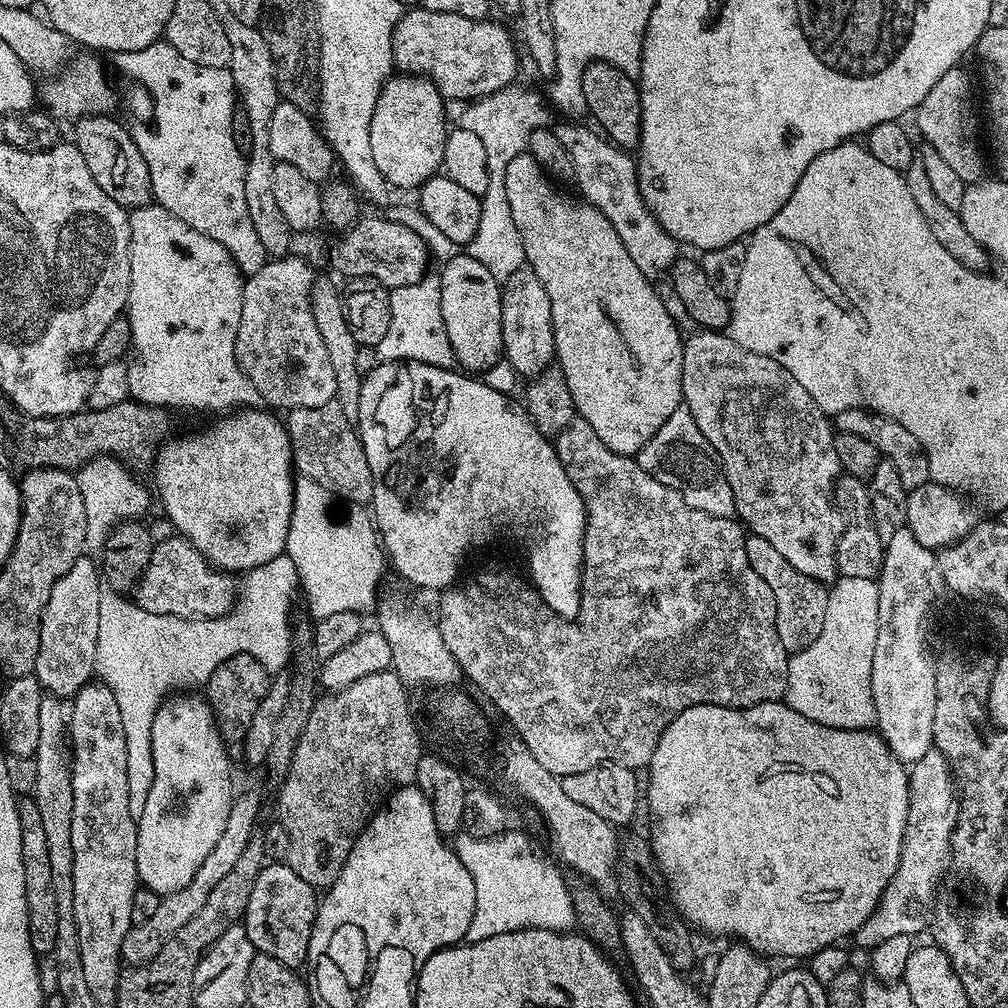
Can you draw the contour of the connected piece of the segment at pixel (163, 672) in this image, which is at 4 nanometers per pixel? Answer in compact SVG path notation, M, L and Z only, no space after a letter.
M287 554L274 558L270 562L266 562L257 568L251 568L249 572L243 573L242 583L238 588L236 603L233 604L231 610L224 616L219 616L213 620L183 620L177 616L167 616L166 614L150 614L146 610L142 610L135 602L131 602L123 595L112 594L107 597L106 602L101 603L98 610L98 650L96 651L96 670L95 675L98 677L99 683L105 684L114 694L115 701L118 702L118 710L122 710L122 730L126 730L126 778L130 782L130 814L139 817L142 814L142 806L146 806L146 794L150 794L150 782L154 782L154 754L152 753L152 727L156 721L156 715L161 704L169 699L173 694L183 693L185 690L196 690L196 687L207 685L210 674L214 674L214 670L218 670L218 666L222 666L222 662L226 662L230 658L234 658L238 654L246 654L252 656L258 662L262 662L262 666L270 674L280 674L289 667L292 658L292 630L294 620L288 615L292 612L292 599L297 599L298 589L300 588L300 579L298 578L298 570L294 566L294 562Z

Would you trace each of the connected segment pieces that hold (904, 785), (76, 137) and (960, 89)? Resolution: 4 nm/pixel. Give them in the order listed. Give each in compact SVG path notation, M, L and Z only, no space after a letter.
M771 700L770 702L755 704L749 708L727 708L717 704L699 704L682 710L682 714L675 716L670 722L670 726L666 726L662 738L658 738L654 758L649 762L646 769L646 775L648 775L646 808L648 804L649 810L652 811L652 836L650 835L652 854L666 881L666 888L670 893L672 903L676 905L676 911L693 929L699 930L701 928L702 931L709 932L712 936L732 936L728 938L735 938L739 943L748 945L755 952L761 953L768 958L773 958L772 956L805 956L805 958L811 958L823 948L839 945L841 942L846 941L844 939L847 936L849 939L858 930L858 926L862 926L862 922L866 922L866 918L870 918L870 914L874 914L874 910L878 906L890 878L894 878L894 874L898 870L898 862L902 854L902 842L906 834L908 807L910 806L908 774L909 769L888 749L879 732L867 728L862 730L838 730L834 726L822 726L818 722L810 722L810 718L798 714L798 710L794 710L786 702Z
M112 114L83 116L75 121L73 128L76 129L70 140L76 145L78 154L82 154L94 182L98 182L98 186L102 186L102 190L106 190L106 194L118 202L118 206L125 210L141 208L153 203L150 172L142 152L138 150L135 135L131 131L127 132L114 117Z
M957 66L946 70L934 90L915 109L916 128L924 135L923 143L940 155L942 162L958 174L965 185L977 183L985 175L984 156L980 153L980 140L976 137L976 108L972 105L972 80Z

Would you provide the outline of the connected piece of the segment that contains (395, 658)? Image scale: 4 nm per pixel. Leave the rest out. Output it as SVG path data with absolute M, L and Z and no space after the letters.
M383 595L378 606L378 630L386 638L386 642L390 642L391 671L395 672L405 686L411 686L413 689L420 688L423 684L442 688L441 690L451 689L456 684L455 680L461 679L462 673L450 650L446 650L446 642L442 642L439 623L433 617L431 620L426 613L418 612L407 602L404 596Z

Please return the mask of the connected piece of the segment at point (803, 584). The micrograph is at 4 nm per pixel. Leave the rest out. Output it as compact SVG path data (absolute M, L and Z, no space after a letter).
M749 535L744 545L746 558L754 574L758 574L758 578L762 578L766 586L770 586L770 594L774 594L778 642L782 642L782 646L790 654L806 650L806 646L810 646L816 641L818 634L822 634L829 589L821 581L794 570L794 566L790 566L790 562L782 558L780 551L770 546L766 538Z

